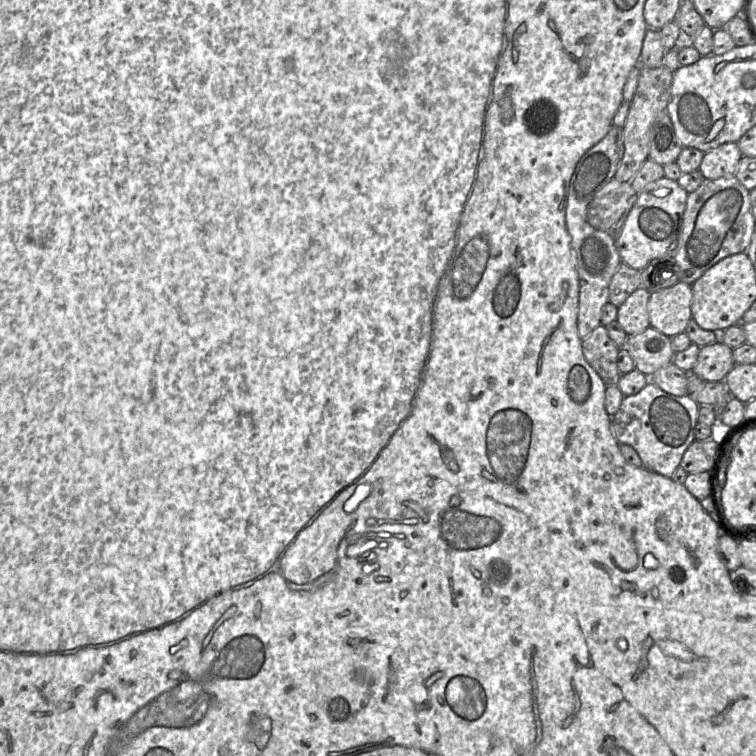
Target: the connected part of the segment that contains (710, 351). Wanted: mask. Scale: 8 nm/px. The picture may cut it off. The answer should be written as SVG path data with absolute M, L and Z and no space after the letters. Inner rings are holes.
M718 340L700 347L699 356L692 372L704 381L724 381L735 364L733 348Z

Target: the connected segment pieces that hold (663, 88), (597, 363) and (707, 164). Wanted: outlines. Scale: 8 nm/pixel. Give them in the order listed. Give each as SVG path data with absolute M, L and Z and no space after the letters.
M666 66L640 67L640 75L634 97L630 103L626 122L622 127L624 153L614 178L620 182L631 182L643 163L649 158L650 133L656 118L667 109L674 72Z
M597 326L582 340L582 351L607 386L618 384L622 375L617 366L619 347L609 337L606 326Z
M725 143L704 154L699 171L704 179L734 176L742 157L738 143Z

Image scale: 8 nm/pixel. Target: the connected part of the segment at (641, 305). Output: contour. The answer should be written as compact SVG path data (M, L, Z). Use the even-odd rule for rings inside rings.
M639 287L618 307L617 321L628 335L642 332L650 326L649 297L650 293Z

